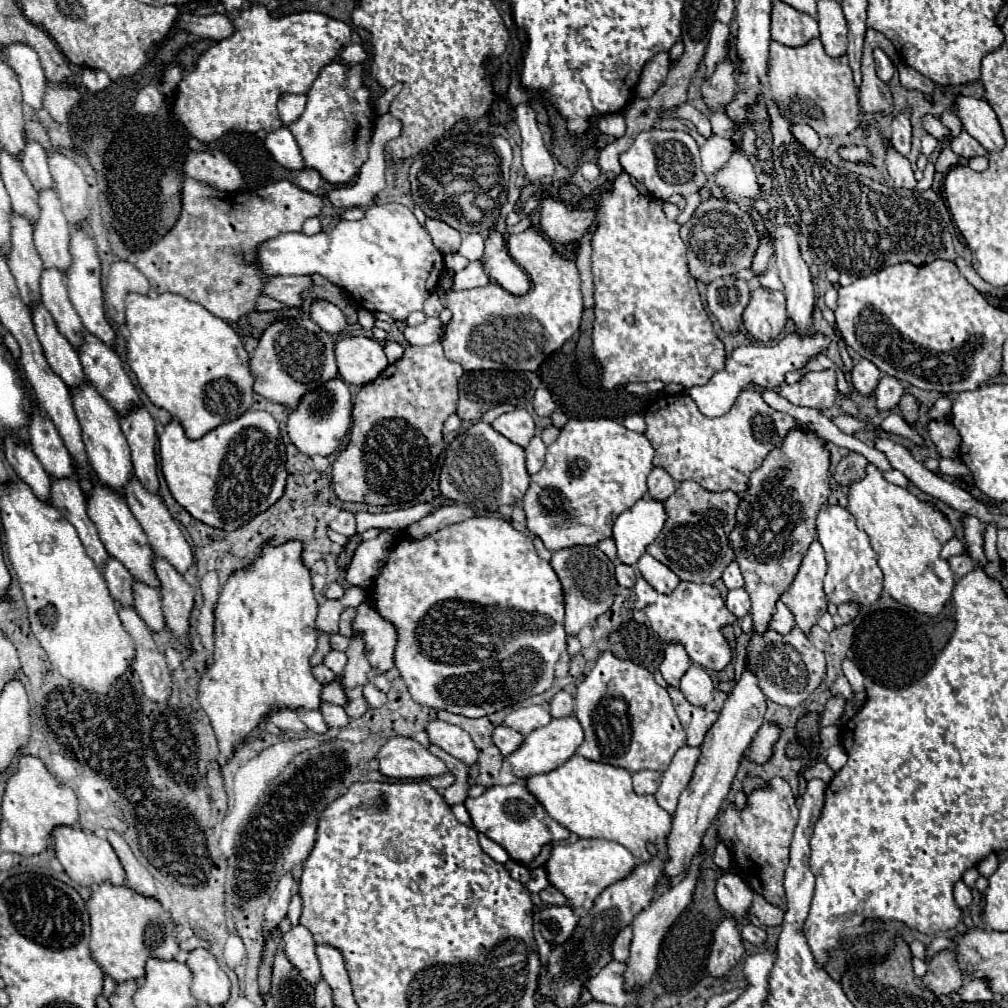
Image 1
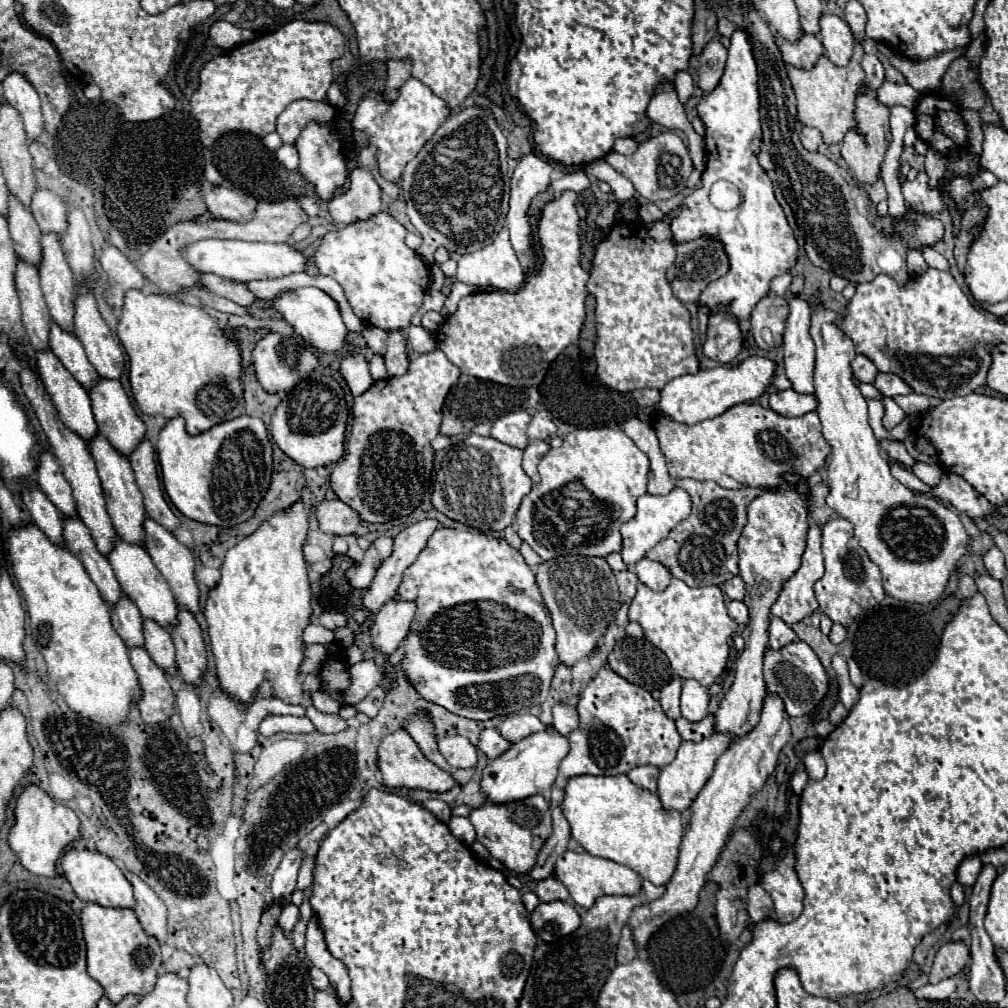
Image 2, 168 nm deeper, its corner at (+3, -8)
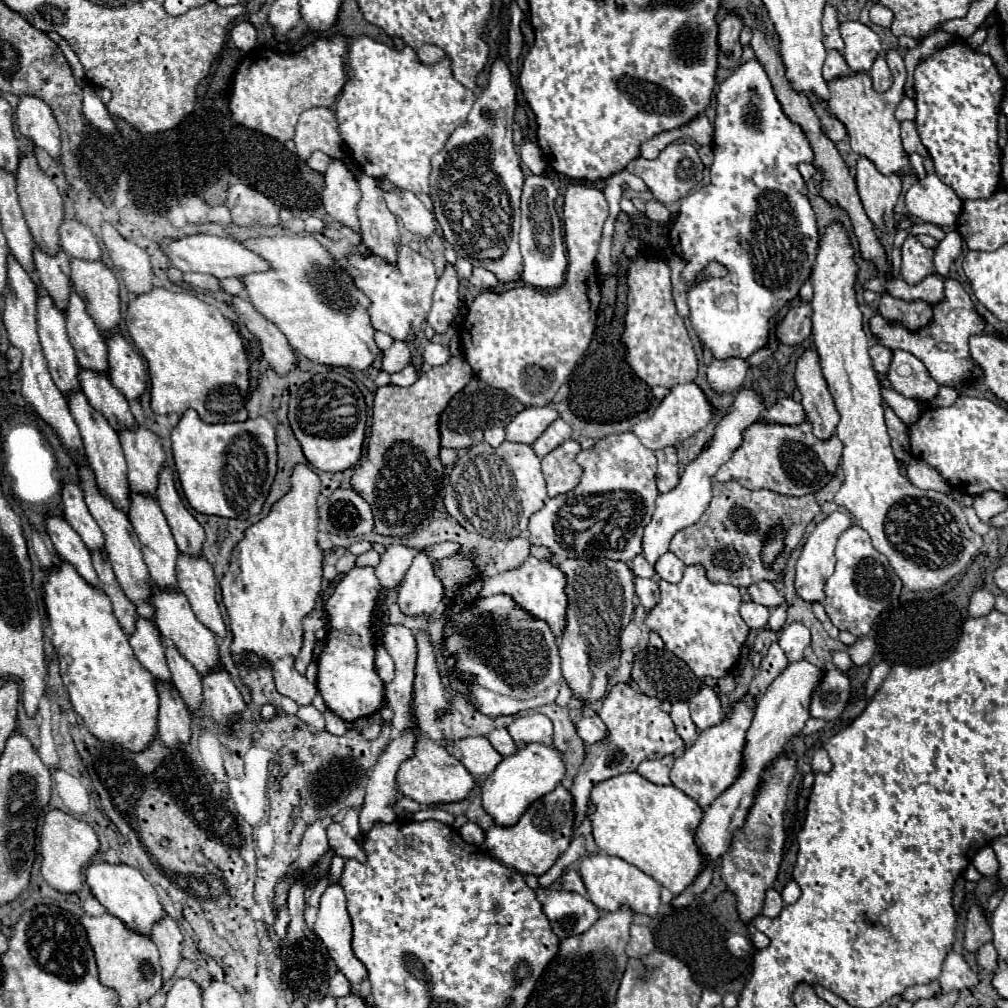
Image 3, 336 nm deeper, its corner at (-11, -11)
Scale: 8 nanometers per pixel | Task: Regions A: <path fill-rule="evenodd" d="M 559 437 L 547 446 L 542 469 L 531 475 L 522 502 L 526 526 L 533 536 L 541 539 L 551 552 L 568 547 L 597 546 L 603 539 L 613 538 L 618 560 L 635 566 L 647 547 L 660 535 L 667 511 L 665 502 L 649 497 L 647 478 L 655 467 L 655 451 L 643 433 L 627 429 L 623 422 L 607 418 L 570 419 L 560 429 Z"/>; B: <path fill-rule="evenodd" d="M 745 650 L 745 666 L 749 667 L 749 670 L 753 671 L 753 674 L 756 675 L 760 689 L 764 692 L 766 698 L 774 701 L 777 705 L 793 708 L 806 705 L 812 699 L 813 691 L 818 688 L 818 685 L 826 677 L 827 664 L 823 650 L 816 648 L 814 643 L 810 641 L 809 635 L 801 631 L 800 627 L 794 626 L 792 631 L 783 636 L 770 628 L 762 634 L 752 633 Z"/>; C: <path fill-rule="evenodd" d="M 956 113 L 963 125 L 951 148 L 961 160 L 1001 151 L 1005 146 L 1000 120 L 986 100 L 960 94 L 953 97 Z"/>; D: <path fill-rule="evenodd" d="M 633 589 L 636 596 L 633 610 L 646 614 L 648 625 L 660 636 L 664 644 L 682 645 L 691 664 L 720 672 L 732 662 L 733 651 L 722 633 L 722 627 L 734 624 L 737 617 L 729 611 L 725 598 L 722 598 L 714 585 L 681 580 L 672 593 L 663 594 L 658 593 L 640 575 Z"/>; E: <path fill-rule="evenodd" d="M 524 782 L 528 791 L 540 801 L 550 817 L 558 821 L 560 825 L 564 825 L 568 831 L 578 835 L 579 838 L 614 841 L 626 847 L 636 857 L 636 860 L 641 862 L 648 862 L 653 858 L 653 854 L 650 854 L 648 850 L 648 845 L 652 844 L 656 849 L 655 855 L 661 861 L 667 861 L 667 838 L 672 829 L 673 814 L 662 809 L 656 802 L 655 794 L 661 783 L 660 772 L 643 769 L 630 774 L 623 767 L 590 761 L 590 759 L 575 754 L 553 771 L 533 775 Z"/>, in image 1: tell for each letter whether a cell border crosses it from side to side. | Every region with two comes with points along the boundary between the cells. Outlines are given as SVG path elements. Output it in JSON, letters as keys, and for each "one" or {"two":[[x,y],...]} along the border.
{"A":{"two":[[648,495],[640,498],[614,520],[612,526],[613,537]]},"B":"one","C":{"two":[[963,130],[966,130],[987,153]]},"D":"one","E":{"two":[[632,774],[632,787],[637,794],[654,794]]}}

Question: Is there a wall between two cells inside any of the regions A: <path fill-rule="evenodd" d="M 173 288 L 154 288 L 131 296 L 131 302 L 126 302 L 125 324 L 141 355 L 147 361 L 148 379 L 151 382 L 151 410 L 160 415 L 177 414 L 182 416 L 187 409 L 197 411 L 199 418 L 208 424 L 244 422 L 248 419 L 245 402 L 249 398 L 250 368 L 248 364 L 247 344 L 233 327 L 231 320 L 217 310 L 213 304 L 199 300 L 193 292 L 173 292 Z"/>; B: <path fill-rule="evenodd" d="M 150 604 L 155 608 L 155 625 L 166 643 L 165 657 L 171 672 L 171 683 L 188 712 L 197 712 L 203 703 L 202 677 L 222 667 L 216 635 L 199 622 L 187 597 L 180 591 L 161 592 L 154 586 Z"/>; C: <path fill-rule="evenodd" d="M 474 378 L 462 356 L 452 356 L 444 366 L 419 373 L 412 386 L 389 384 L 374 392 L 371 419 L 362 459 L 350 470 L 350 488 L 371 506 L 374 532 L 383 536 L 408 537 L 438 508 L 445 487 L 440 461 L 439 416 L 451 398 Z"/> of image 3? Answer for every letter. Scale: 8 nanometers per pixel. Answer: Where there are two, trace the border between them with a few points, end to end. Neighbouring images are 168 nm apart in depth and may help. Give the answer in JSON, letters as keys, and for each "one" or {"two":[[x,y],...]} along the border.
{"A":"one","B":{"two":[[166,644],[171,644],[201,677]]},"C":"one"}

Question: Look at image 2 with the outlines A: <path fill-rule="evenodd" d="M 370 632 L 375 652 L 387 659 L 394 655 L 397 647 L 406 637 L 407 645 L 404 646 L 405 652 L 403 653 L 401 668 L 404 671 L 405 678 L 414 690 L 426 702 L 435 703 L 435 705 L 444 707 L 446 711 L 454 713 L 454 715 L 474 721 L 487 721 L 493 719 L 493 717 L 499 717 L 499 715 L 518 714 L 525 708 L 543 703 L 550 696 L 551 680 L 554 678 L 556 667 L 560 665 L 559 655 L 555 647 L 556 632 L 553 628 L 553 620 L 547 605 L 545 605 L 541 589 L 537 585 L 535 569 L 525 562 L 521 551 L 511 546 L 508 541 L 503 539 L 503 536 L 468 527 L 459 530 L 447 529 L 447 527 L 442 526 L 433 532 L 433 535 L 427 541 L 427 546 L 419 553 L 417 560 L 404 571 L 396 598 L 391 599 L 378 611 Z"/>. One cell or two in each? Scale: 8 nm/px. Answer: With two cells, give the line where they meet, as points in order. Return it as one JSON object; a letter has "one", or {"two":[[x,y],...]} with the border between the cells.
{"A":{"two":[[395,600],[410,601],[415,607],[406,636]]}}

